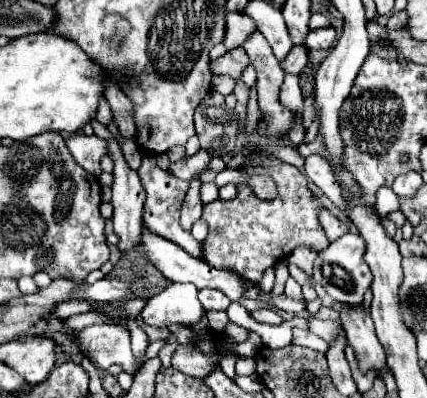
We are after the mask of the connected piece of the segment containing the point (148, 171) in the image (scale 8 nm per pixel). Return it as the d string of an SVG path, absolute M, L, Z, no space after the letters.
M146 153L142 157L142 165L138 169L138 175L140 175L140 181L146 189L146 205L144 205L144 215L142 215L142 221L148 229L154 229L154 233L166 237L168 241L174 241L176 245L180 245L184 251L188 251L192 257L198 257L202 259L202 243L198 243L188 231L182 229L180 225L180 207L182 207L182 201L184 201L184 195L186 195L186 189L190 187L190 181L178 181L178 177L170 175L168 171L162 171L158 165L156 165L156 157L152 153Z

